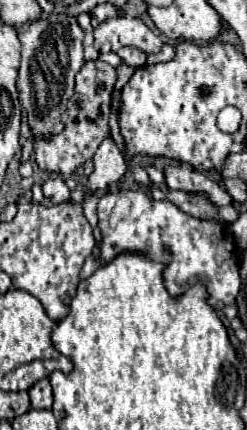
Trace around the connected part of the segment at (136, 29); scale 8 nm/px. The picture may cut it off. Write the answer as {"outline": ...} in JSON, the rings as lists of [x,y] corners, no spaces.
{"outline":[[[116,17],[100,23],[100,27],[94,29],[94,43],[102,43],[102,53],[118,51],[124,45],[136,47],[144,53],[158,53],[162,47],[162,39],[138,17]]]}

